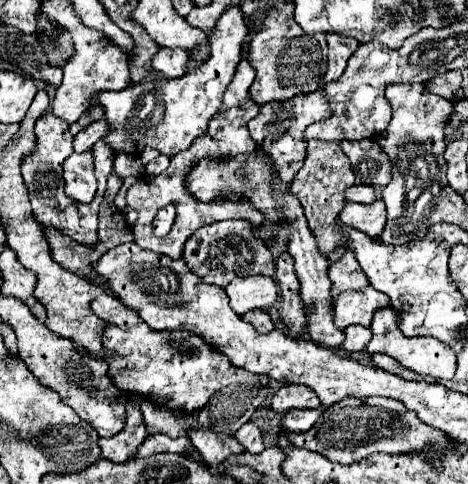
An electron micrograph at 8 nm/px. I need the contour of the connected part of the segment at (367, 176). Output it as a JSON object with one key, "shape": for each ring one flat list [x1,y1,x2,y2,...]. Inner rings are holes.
{"shape":[[374,139,340,143,342,153,350,159,350,167,356,175,356,183,366,185,388,185,392,179,392,163,388,155,378,147]]}

